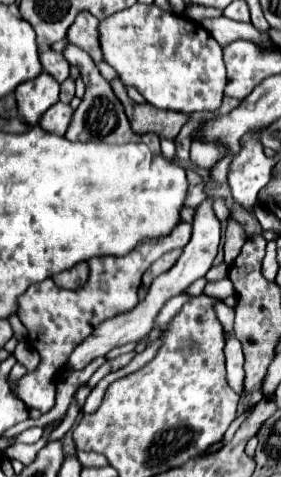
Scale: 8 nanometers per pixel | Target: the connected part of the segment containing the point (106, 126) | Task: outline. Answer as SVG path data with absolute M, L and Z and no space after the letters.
M68 43L66 49L64 49L64 57L70 65L76 65L80 69L80 75L82 75L82 81L86 83L86 95L82 97L82 103L80 107L74 111L74 117L72 117L72 123L66 131L66 139L70 141L104 141L108 145L124 145L124 143L142 143L144 137L142 135L136 135L130 127L130 121L124 113L124 107L122 103L118 101L118 97L112 93L110 89L110 83L100 75L98 67L94 65L92 57L82 51L80 47Z

